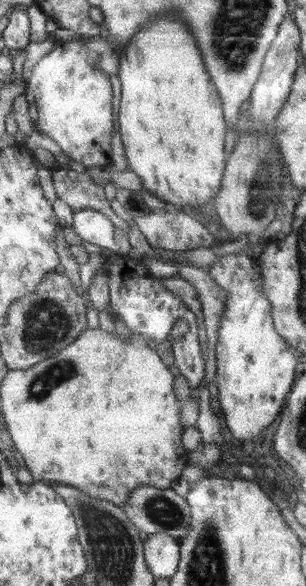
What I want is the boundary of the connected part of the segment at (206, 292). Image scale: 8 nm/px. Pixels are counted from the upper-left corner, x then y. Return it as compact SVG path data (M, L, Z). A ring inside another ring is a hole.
M172 264L177 268L179 277L188 281L197 292L199 301L201 302L201 333L203 348L203 358L205 363L205 380L211 380L214 376L214 349L215 349L215 333L219 329L219 316L226 300L225 292L211 279L211 276L205 272L205 269L197 266L181 266L180 264Z

